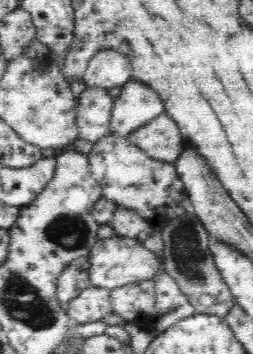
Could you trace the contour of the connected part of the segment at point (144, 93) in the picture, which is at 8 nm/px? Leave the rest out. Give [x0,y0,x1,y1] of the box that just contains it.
[110,77,166,137]

